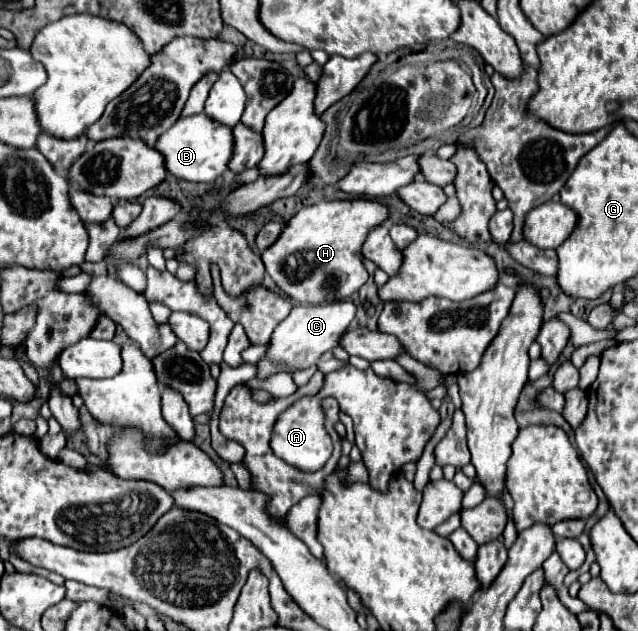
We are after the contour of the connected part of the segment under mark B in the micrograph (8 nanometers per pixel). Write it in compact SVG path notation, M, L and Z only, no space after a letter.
M199 113L193 117L181 117L159 137L155 149L163 155L167 171L177 179L191 183L211 183L227 169L233 149L233 135L229 127L209 119L205 113Z

